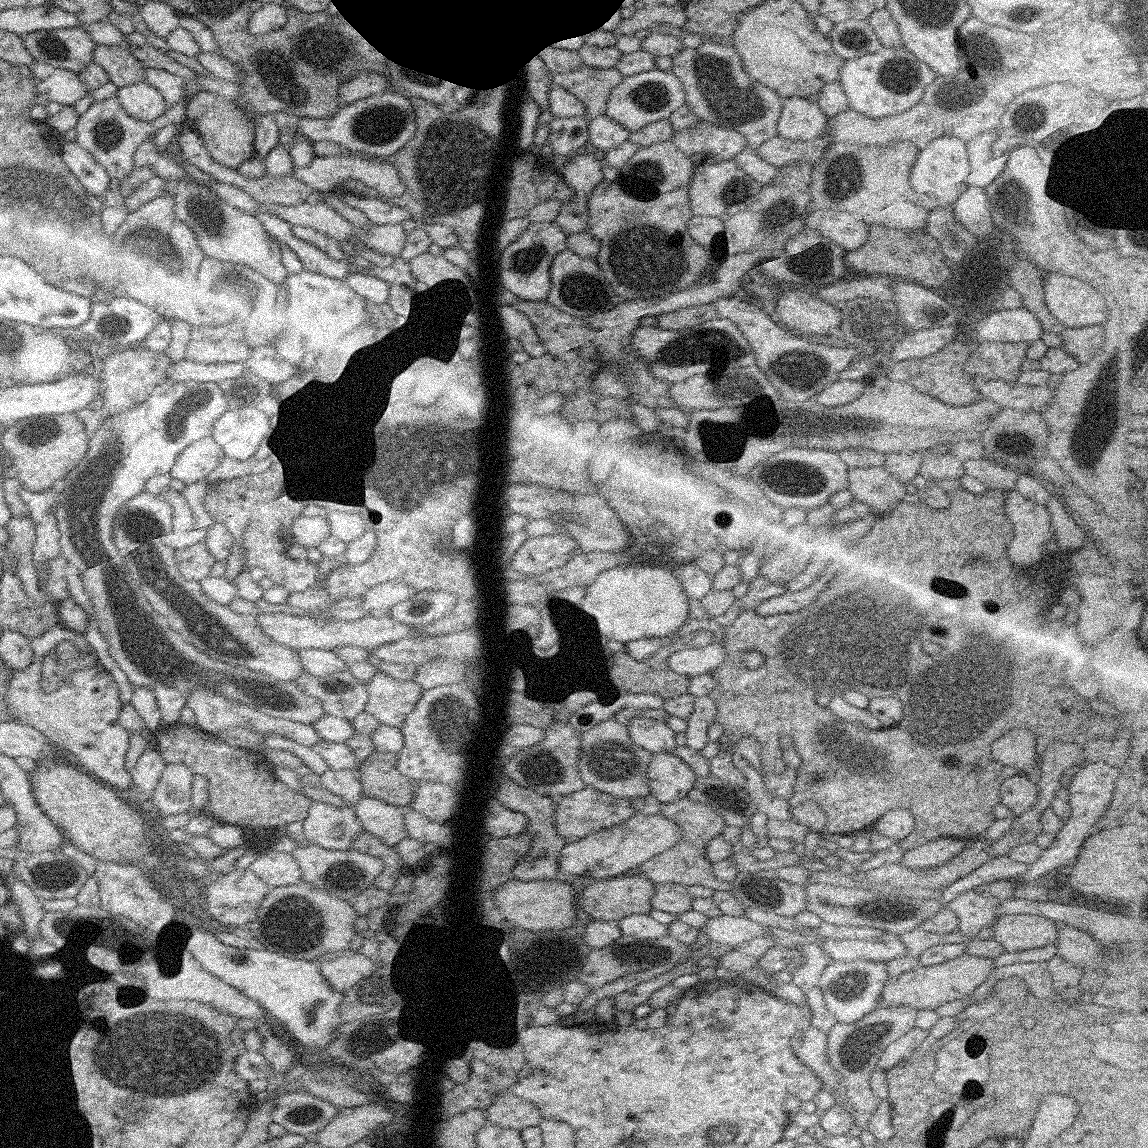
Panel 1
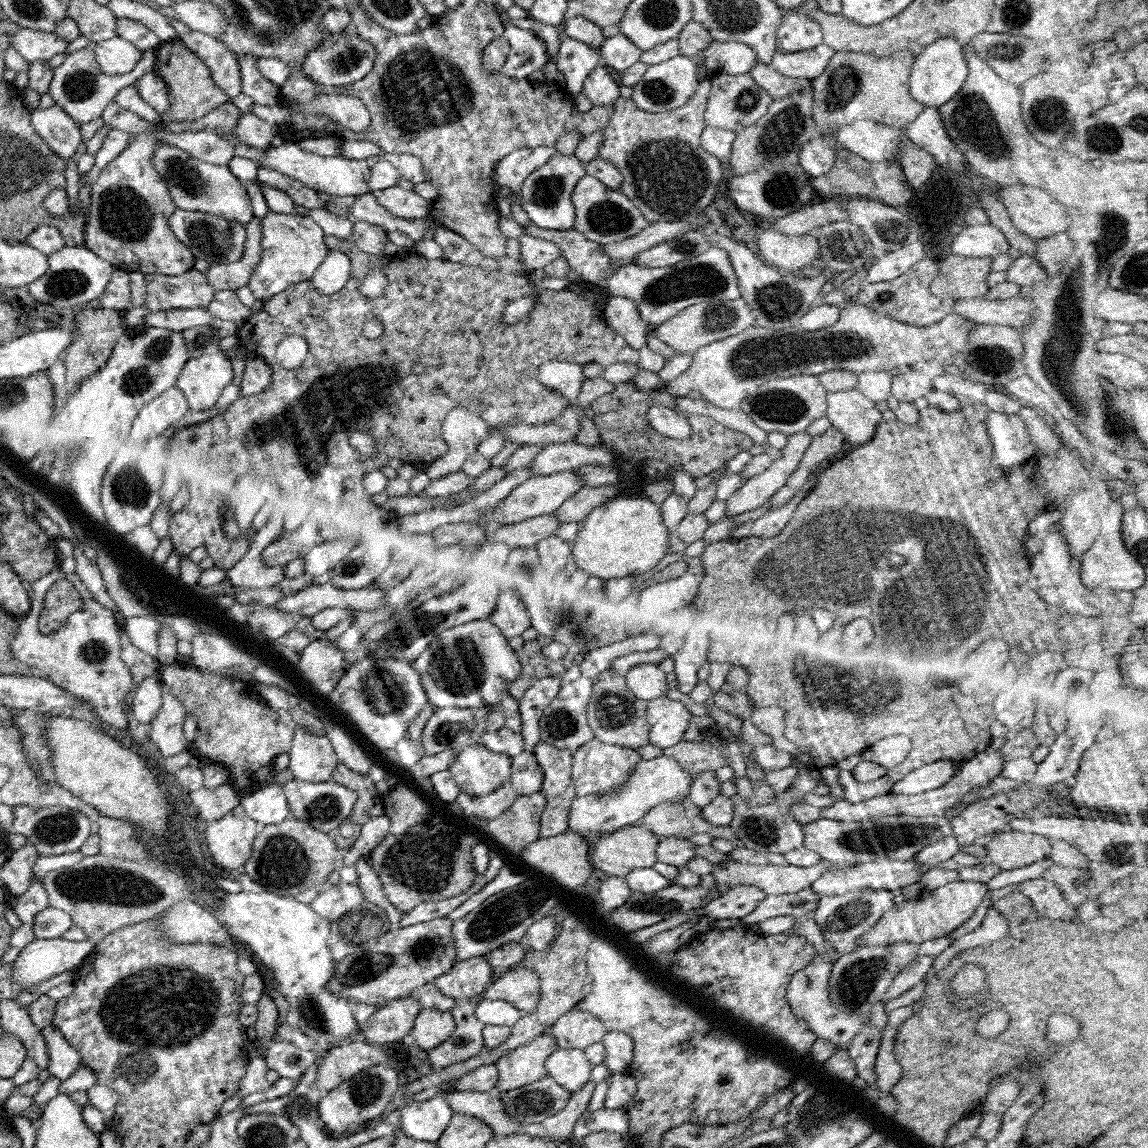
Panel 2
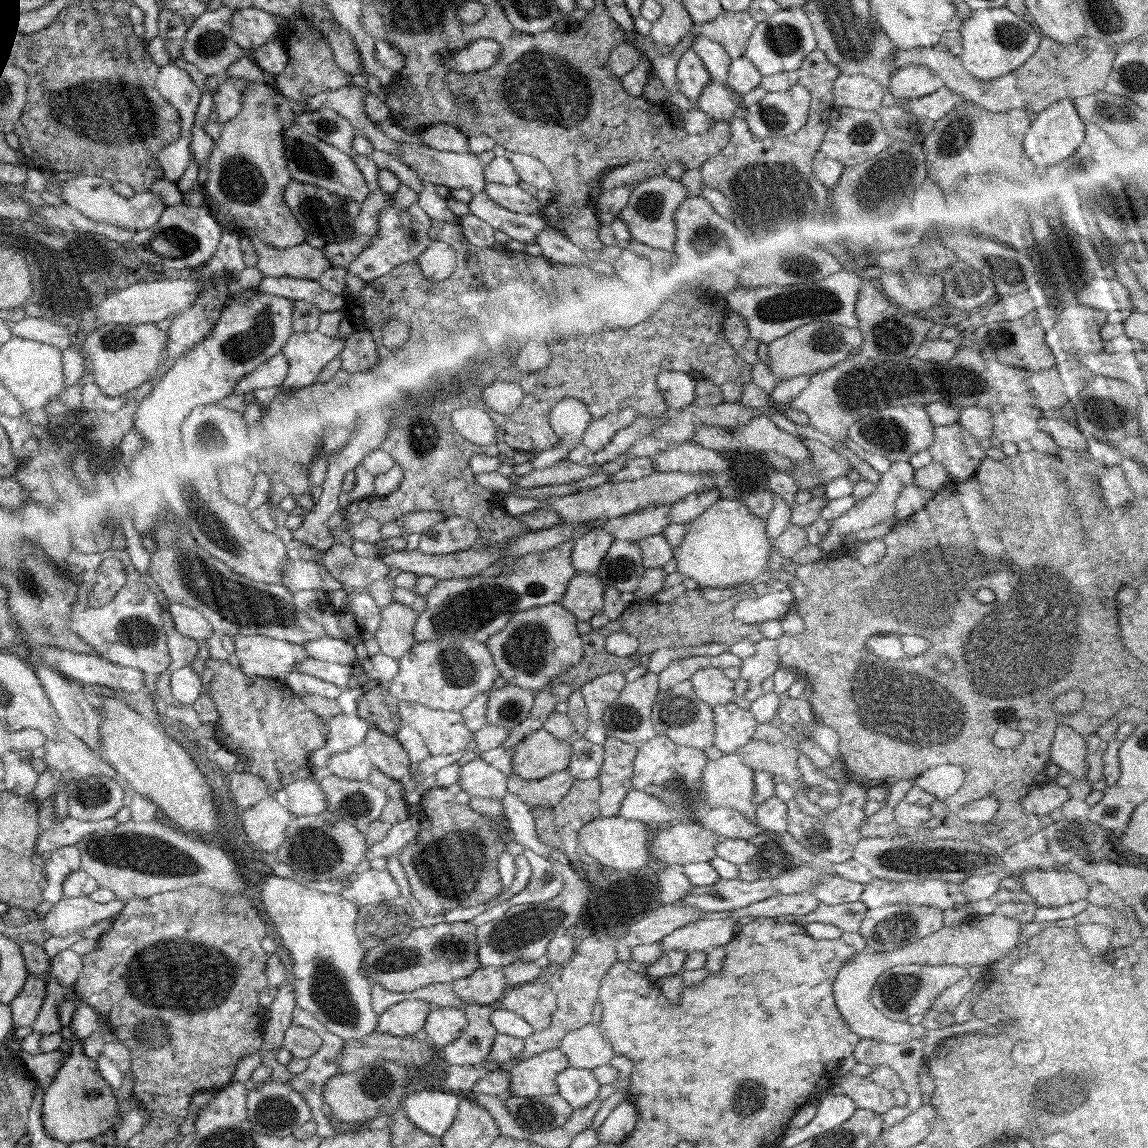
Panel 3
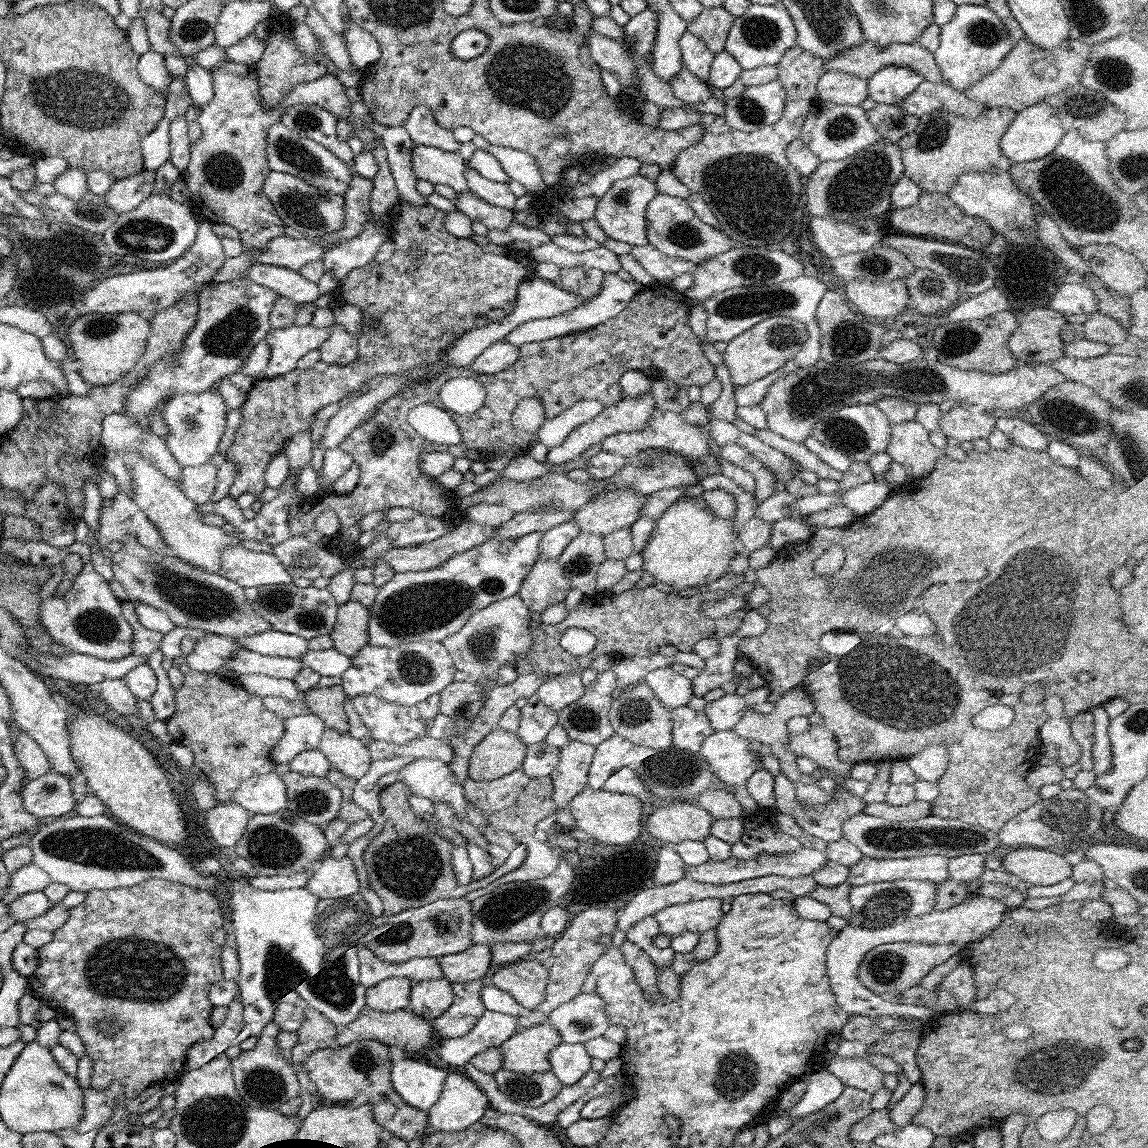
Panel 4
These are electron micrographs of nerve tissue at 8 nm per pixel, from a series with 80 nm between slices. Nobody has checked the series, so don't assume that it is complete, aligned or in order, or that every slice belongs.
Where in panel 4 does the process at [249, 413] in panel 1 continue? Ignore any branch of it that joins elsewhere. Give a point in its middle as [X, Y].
[288, 345]

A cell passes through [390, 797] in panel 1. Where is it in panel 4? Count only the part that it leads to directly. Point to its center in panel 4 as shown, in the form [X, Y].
[328, 703]

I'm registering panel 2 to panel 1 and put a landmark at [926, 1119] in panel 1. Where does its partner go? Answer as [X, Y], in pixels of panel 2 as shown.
[931, 1051]

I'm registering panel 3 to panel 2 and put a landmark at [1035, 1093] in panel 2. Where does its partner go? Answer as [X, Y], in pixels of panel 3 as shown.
[1062, 1127]

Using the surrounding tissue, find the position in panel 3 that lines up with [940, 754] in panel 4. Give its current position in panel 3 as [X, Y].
[948, 776]

